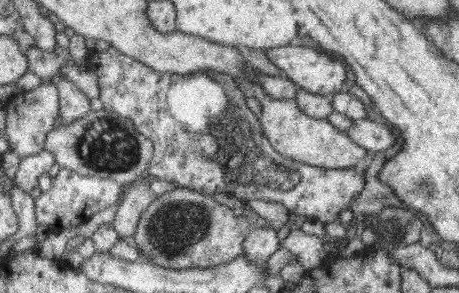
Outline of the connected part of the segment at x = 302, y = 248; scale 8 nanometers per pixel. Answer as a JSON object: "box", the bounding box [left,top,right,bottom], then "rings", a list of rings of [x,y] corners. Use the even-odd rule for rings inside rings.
{"box":[281,229,330,268],"rings":[[[302,229],[291,230],[281,246],[296,256],[304,268],[318,266],[318,262],[330,255],[326,240],[306,234]]]}

